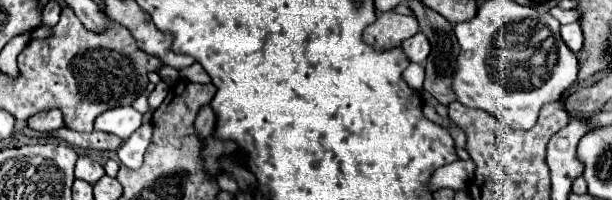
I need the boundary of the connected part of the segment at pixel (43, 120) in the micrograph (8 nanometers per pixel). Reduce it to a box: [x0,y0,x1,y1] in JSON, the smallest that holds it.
[28,109,64,133]

